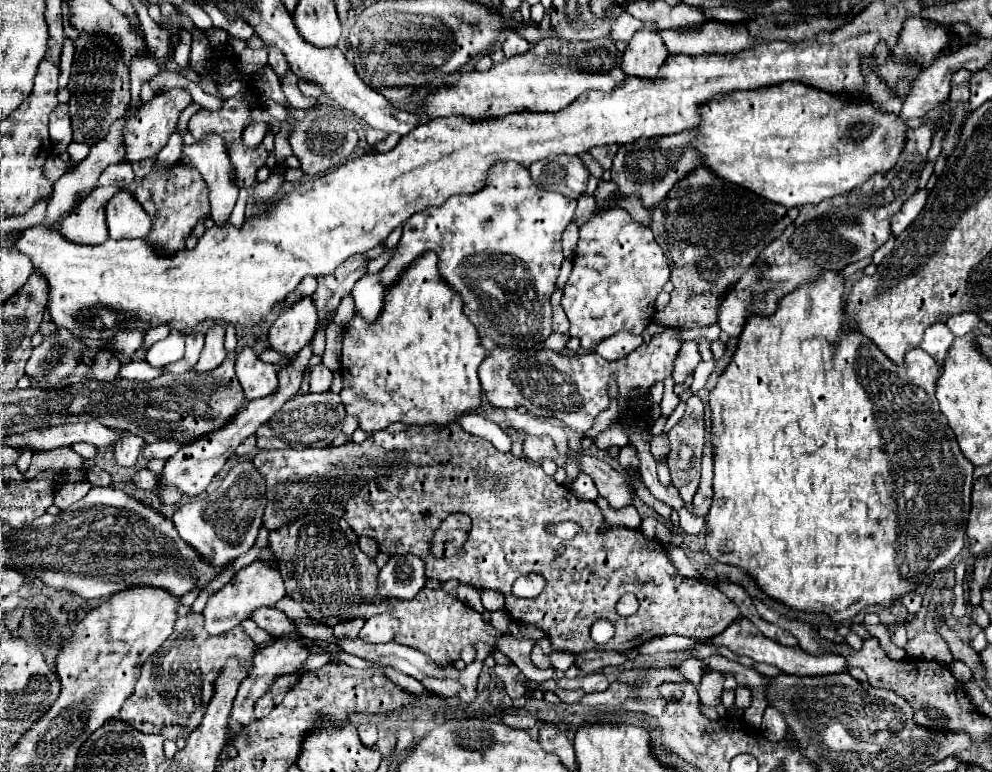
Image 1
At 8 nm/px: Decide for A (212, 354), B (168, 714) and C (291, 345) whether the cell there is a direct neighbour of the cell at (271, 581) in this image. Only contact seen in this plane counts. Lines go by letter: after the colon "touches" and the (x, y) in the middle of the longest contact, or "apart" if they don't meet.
A: apart
B: touches (212, 634)
C: apart

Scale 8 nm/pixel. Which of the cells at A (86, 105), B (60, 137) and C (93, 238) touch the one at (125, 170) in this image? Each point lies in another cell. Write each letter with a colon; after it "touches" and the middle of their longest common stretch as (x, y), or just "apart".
A: apart
B: apart
C: touches (110, 185)

